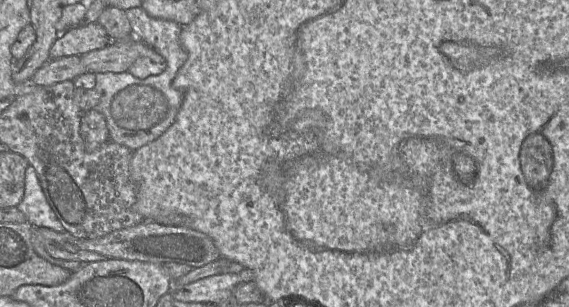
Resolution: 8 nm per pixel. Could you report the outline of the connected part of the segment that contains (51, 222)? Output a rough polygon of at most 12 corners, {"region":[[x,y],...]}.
{"region":[[36,170],[25,171],[17,208],[32,227],[66,232],[48,204]]}

